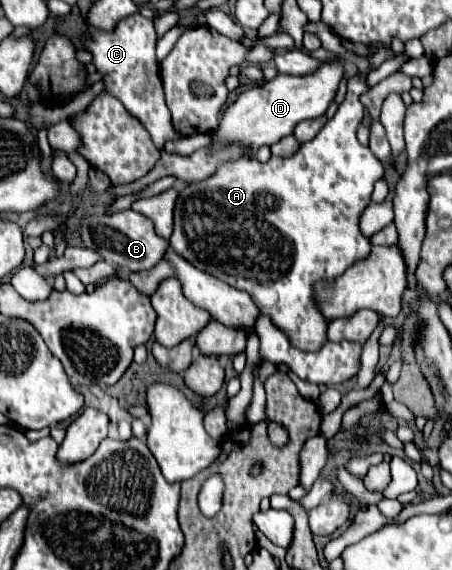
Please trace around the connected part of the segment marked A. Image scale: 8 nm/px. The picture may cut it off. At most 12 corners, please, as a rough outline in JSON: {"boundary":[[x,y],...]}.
{"boundary":[[367,75],[289,159],[223,163],[175,205],[173,251],[245,289],[299,349],[313,283],[371,253],[383,165]]}

